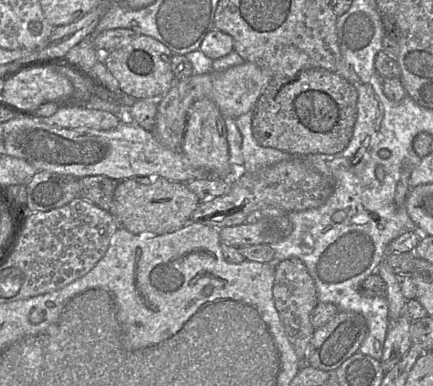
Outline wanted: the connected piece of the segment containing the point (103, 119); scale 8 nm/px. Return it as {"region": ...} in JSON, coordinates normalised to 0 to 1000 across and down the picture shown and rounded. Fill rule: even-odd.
{"region":[[[212,275],[203,280],[139,280],[118,295],[79,295],[88,311],[136,332],[210,332],[224,337],[256,337],[282,313],[279,301],[233,288]]]}

